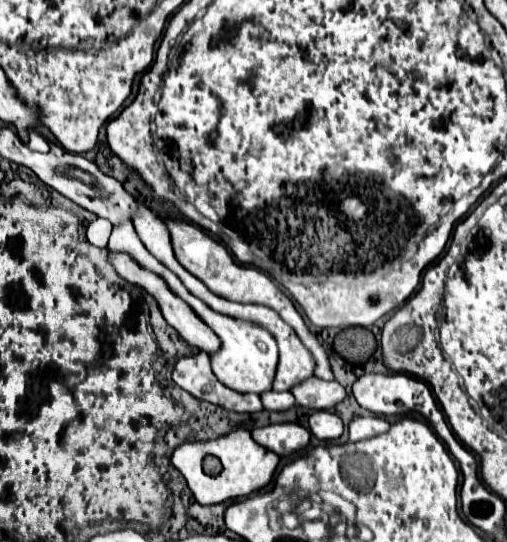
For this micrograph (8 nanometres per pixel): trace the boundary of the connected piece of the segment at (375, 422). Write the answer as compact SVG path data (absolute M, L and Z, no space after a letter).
M368 415L368 417L356 417L352 419L348 431L350 431L350 441L364 441L368 437L376 437L380 433L386 433L390 429L388 421L376 415Z

